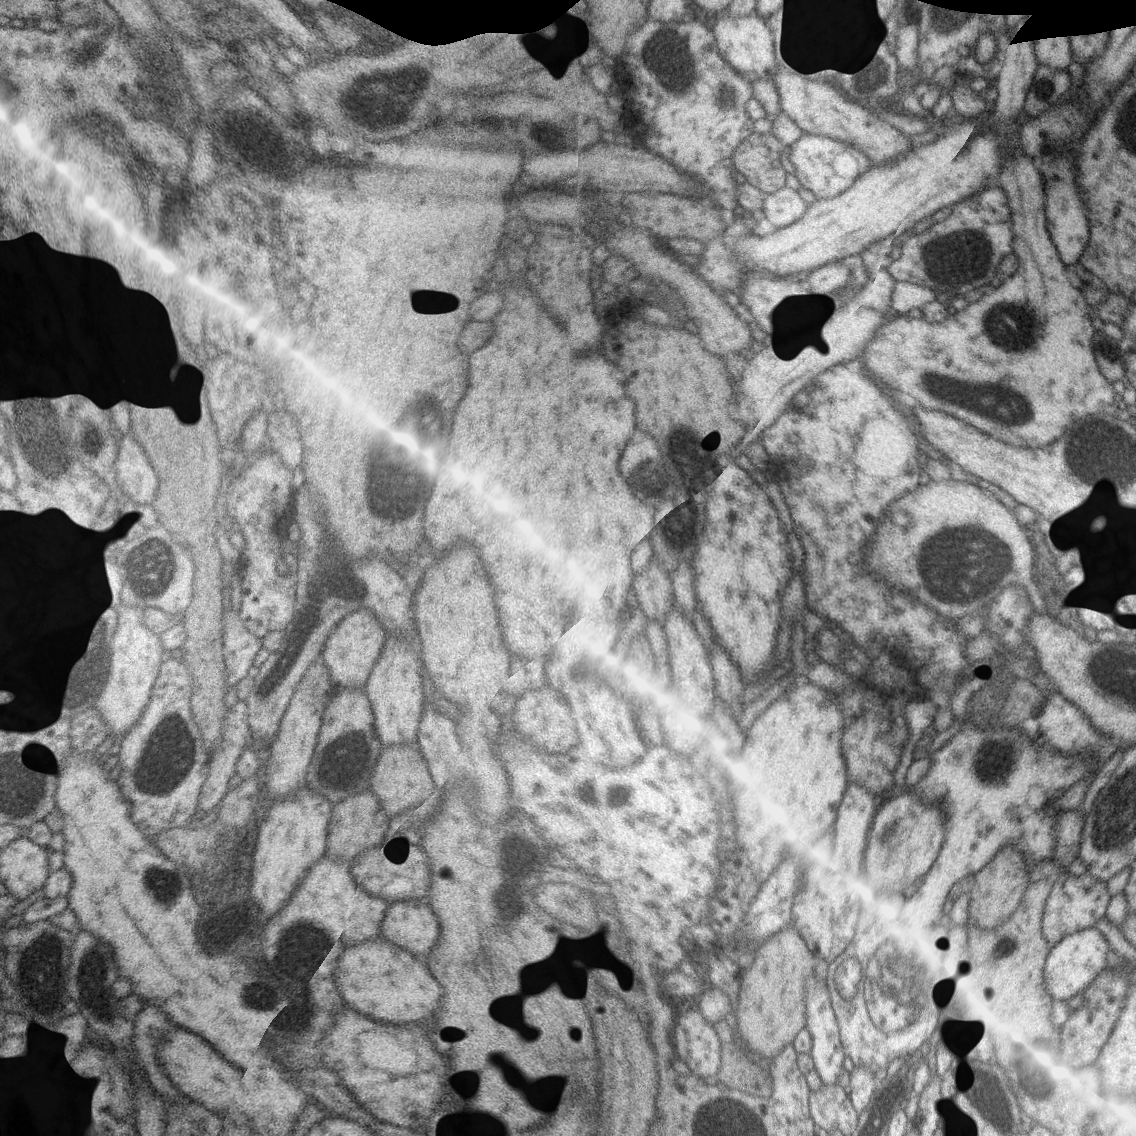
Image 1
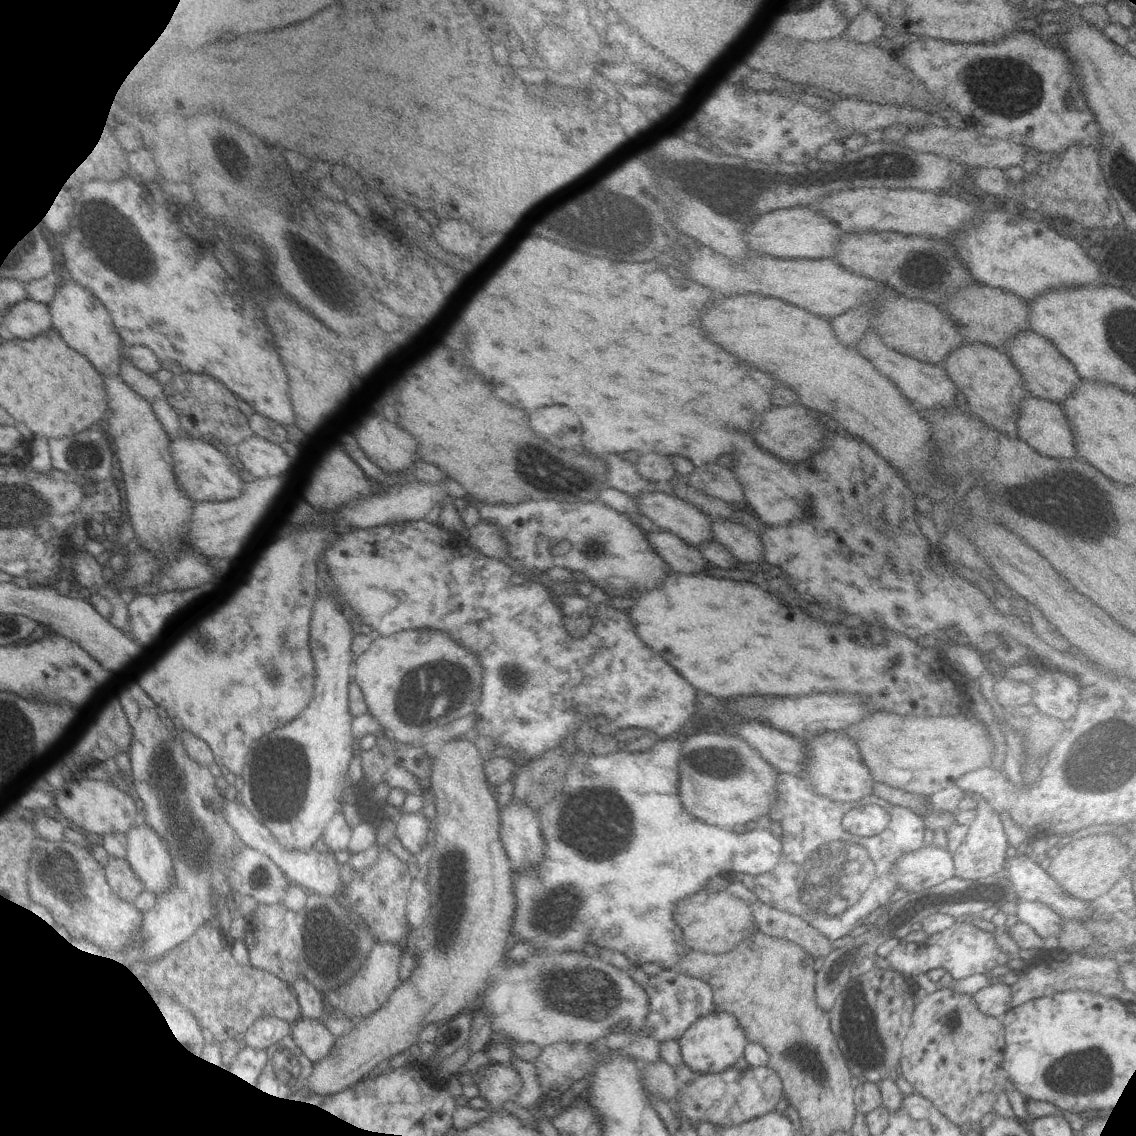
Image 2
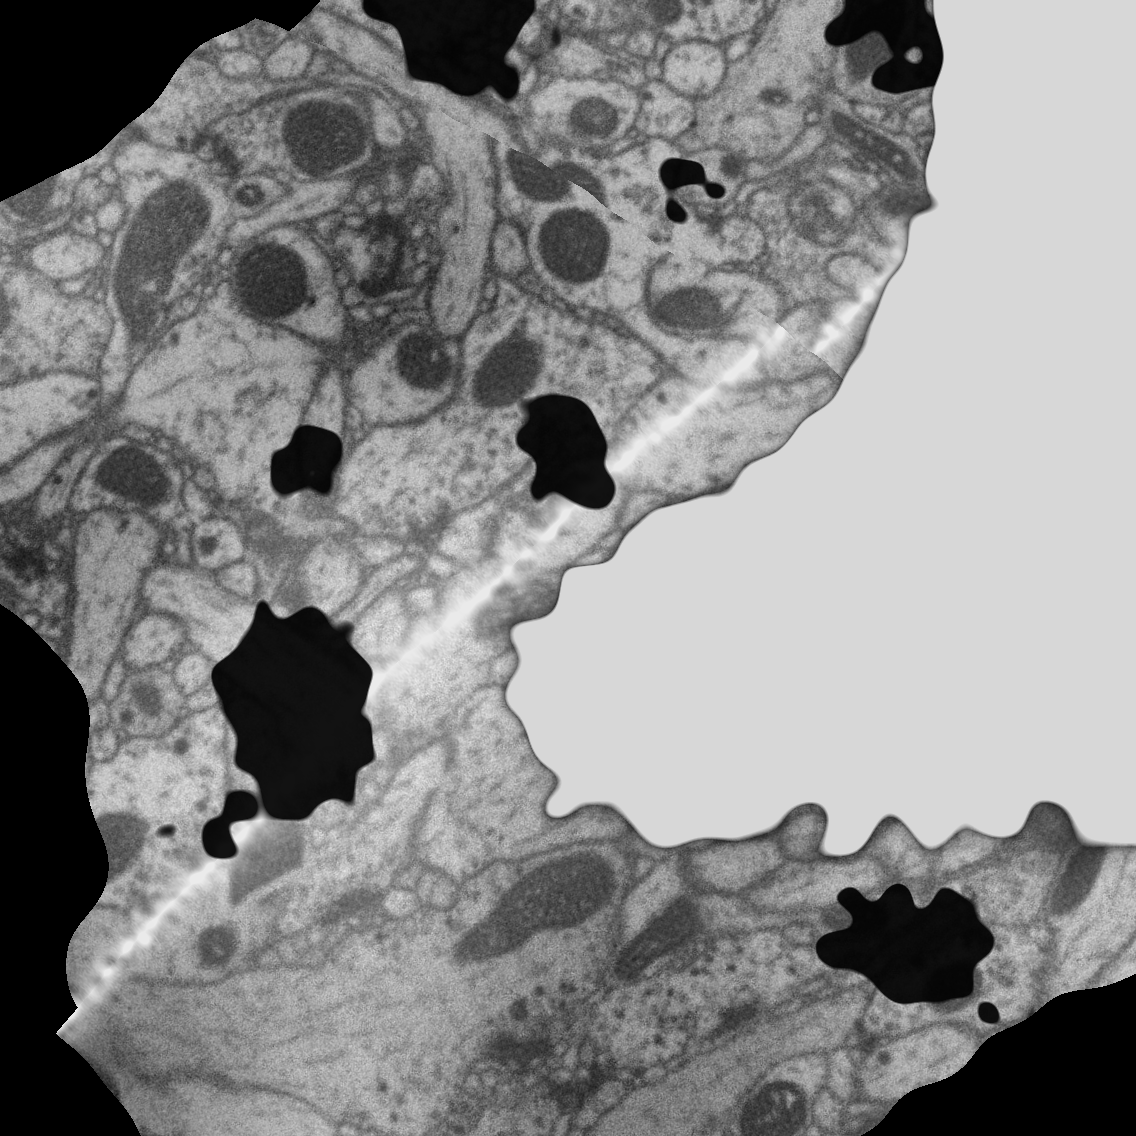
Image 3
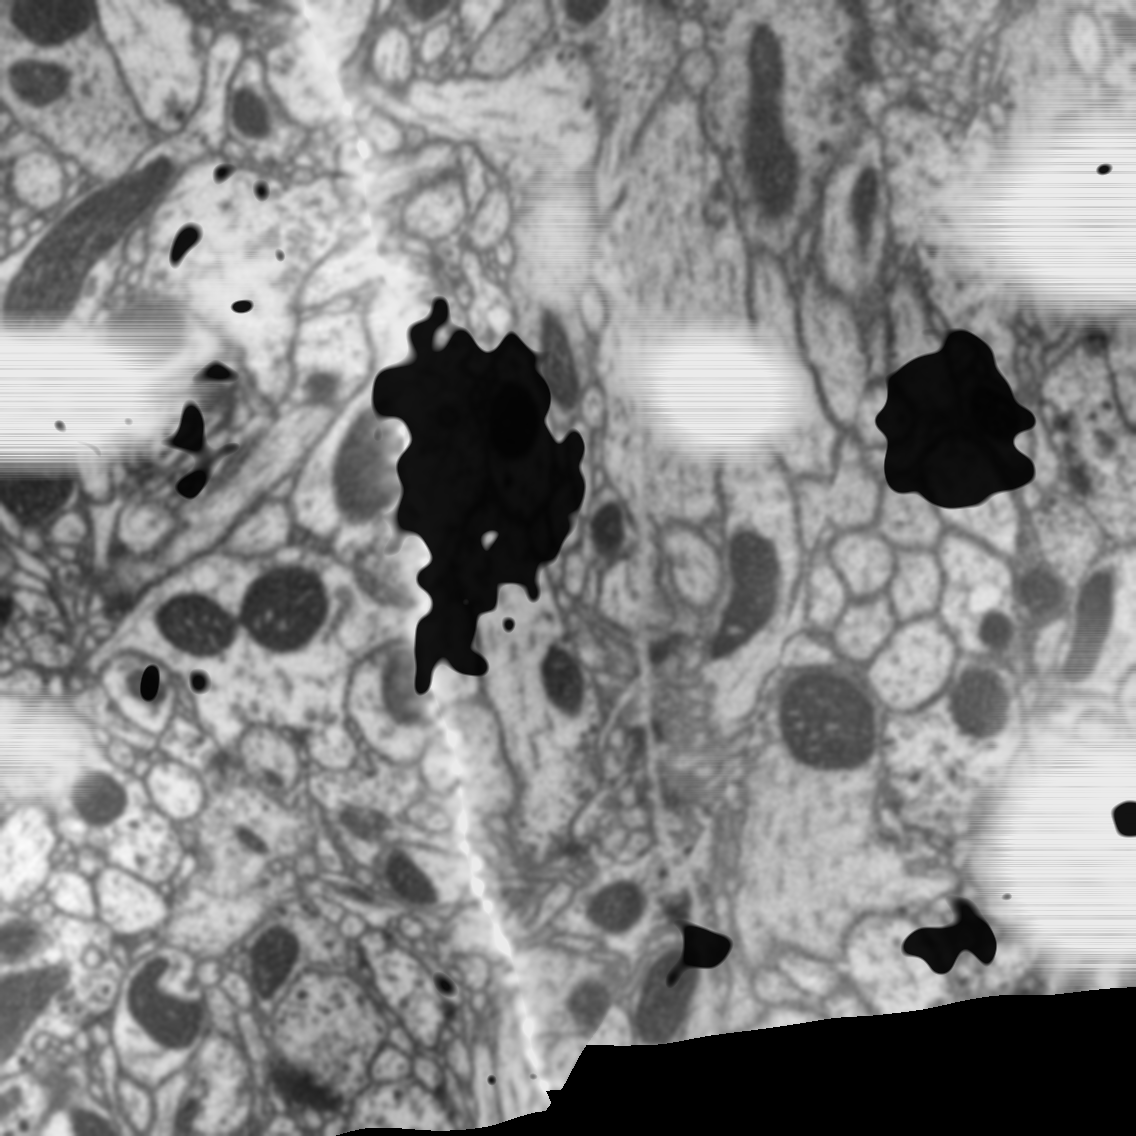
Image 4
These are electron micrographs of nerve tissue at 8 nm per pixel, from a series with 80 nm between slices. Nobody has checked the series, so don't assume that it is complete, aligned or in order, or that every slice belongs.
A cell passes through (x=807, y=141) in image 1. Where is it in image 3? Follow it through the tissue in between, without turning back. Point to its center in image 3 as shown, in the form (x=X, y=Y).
(x=152, y=641)

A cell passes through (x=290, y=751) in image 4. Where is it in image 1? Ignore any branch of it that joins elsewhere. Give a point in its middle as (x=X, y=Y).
(x=996, y=893)

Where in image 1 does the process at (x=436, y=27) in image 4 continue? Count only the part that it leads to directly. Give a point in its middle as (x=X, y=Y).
(x=785, y=206)

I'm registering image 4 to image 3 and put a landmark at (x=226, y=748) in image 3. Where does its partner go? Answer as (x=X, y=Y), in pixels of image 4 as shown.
(x=500, y=14)

